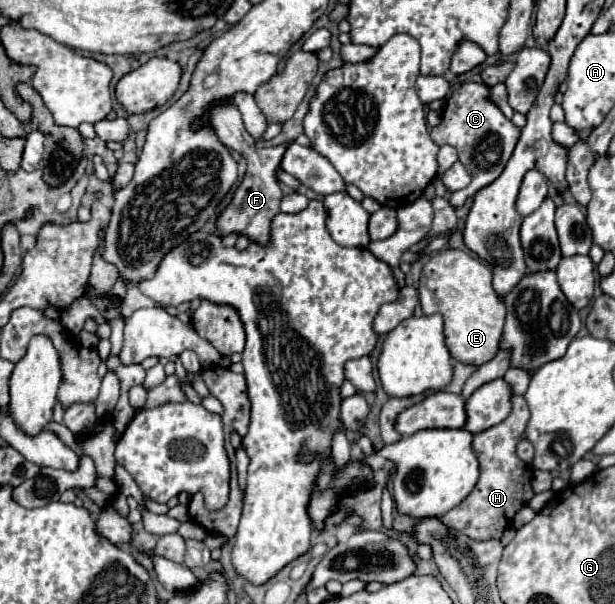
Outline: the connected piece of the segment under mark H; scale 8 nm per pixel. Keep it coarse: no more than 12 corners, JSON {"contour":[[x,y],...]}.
{"contour":[[523,396],[473,436],[479,482],[441,518],[477,540],[501,538],[533,498],[515,454],[529,422]]}

